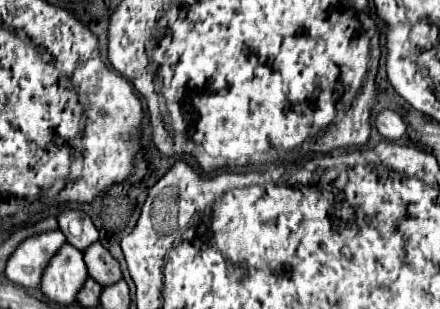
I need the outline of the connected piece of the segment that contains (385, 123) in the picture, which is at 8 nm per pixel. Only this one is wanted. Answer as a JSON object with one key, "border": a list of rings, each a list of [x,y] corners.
{"border":[[[384,109],[376,115],[376,129],[378,133],[388,139],[388,141],[398,141],[404,131],[406,131],[406,125],[404,121],[400,119],[400,115],[396,111],[390,111],[390,109]]]}

